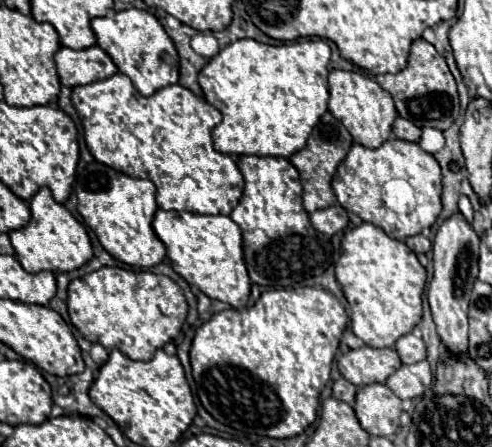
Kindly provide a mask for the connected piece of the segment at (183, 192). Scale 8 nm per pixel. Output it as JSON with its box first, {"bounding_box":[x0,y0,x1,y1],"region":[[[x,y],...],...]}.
{"bounding_box":[71,72,243,214],"region":[[[117,72],[115,76],[75,86],[71,102],[81,118],[85,144],[97,162],[111,166],[133,178],[147,178],[157,186],[157,204],[163,210],[191,212],[191,214],[231,214],[243,194],[243,176],[229,154],[221,154],[213,148],[211,130],[221,122],[221,112],[205,98],[195,96],[181,84],[161,88],[153,96],[141,96],[133,82]]]}

